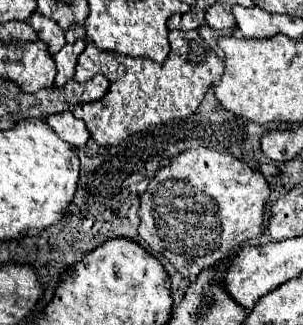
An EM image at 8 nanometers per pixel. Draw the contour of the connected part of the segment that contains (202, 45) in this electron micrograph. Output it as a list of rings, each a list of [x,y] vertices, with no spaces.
[[[171,31],[169,43],[171,53],[161,65],[141,57],[101,51],[91,41],[87,43],[85,51],[79,55],[75,79],[79,83],[87,83],[95,75],[103,75],[109,79],[109,91],[99,101],[77,105],[73,115],[85,121],[91,137],[99,145],[117,145],[131,133],[145,131],[169,119],[189,117],[195,113],[205,91],[221,79],[223,61],[197,31]]]

